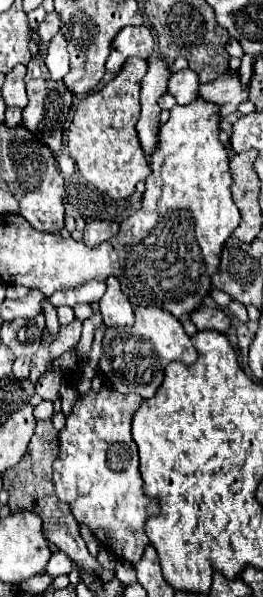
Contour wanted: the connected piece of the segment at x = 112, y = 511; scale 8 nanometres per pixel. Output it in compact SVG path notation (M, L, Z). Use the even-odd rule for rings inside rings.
M106 385L100 393L88 391L76 401L60 431L60 453L52 465L58 499L70 505L76 521L86 525L102 547L132 565L150 543L144 533L146 517L158 515L158 501L152 503L142 491L138 449L130 433L132 415L140 403L138 395L122 395Z

